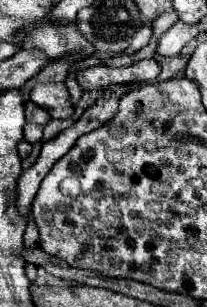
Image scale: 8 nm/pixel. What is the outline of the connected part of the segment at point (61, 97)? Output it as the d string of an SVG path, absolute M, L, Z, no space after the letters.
M36 84L30 92L30 100L58 120L66 120L74 114L74 104L64 84Z

